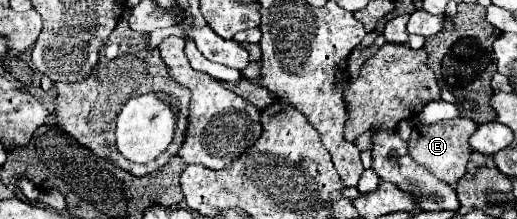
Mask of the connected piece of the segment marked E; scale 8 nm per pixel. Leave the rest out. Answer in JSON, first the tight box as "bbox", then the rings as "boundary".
{"bbox":[408,118,478,186],"boundary":[[[456,118],[456,120],[446,120],[428,126],[418,124],[414,126],[412,136],[408,140],[408,154],[416,164],[426,166],[438,180],[446,182],[448,186],[456,186],[466,172],[466,162],[470,156],[468,138],[476,132],[476,128],[478,124],[470,118]]]}

